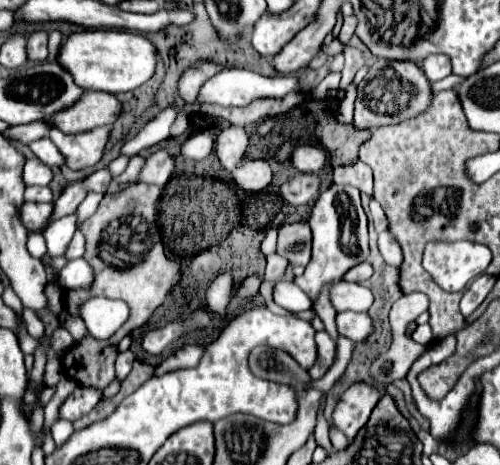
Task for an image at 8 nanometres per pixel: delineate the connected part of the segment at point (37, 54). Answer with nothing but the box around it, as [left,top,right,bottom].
[27,31,49,61]

